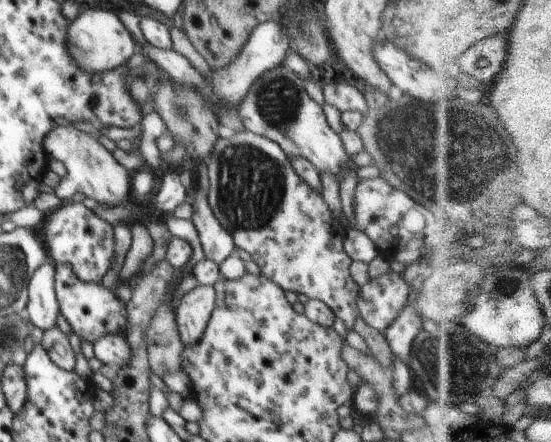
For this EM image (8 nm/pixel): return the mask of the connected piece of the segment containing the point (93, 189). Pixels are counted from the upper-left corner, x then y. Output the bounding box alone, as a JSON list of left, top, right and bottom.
[43,127,131,206]

